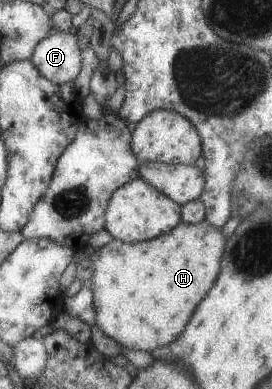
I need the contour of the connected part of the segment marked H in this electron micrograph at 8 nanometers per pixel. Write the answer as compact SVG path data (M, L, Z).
M206 220L196 224L180 221L170 232L145 241L128 244L113 238L100 249L82 249L80 256L91 261L92 275L87 282L93 294L94 325L118 345L130 350L150 352L170 344L180 336L196 305L218 276L225 240L221 228L213 227Z

